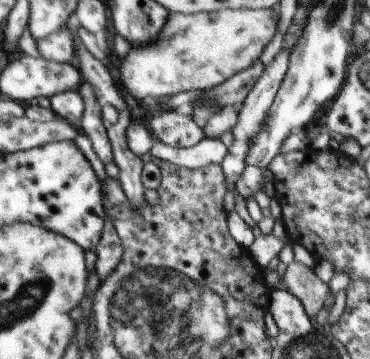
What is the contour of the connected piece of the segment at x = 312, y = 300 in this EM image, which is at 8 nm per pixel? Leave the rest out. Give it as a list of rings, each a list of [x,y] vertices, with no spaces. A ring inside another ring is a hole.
[[[292,261],[287,265],[283,283],[288,292],[295,295],[304,306],[310,317],[315,317],[324,307],[329,288],[317,275],[313,268],[309,268],[299,261]]]

